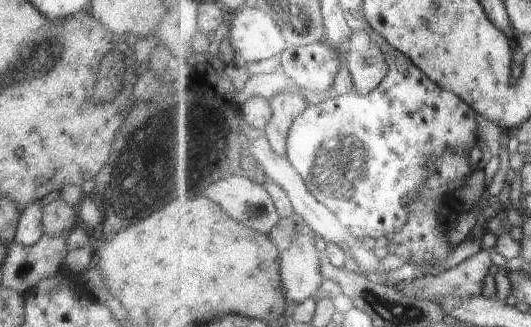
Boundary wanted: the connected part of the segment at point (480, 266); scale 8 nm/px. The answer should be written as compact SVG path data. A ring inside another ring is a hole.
M481 250L478 253L466 255L457 267L444 272L438 279L432 275L411 283L402 283L398 288L411 297L434 298L438 294L444 294L467 299L482 295L487 276L494 264L490 253L491 250Z

